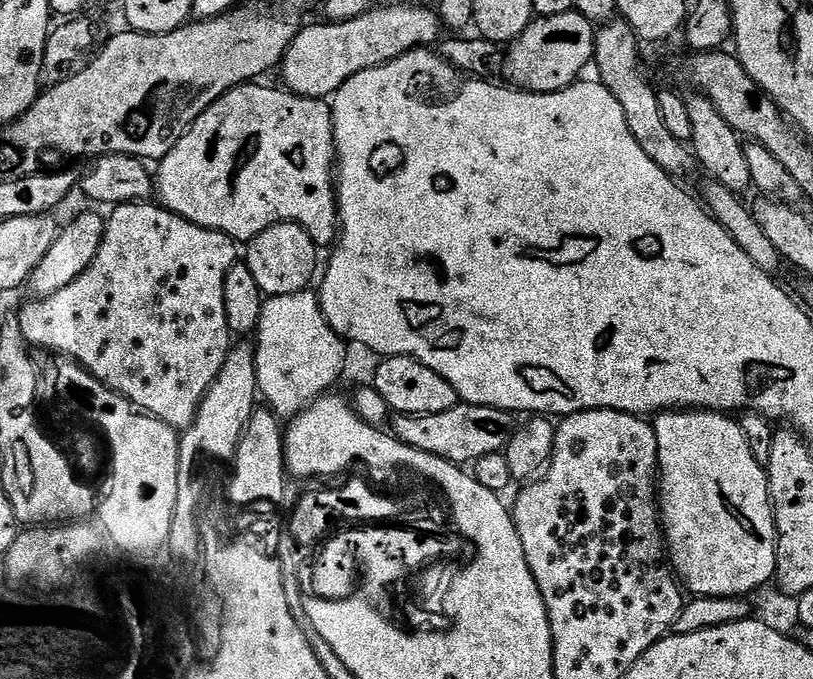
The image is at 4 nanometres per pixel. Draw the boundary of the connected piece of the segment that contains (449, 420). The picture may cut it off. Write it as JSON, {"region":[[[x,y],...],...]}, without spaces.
{"region":[[[458,402],[450,410],[442,410],[442,414],[393,415],[390,420],[390,432],[406,446],[426,454],[434,454],[438,458],[446,458],[451,464],[468,466],[481,460],[486,454],[504,452],[507,449],[514,431],[512,420],[513,413],[490,406]]]}

